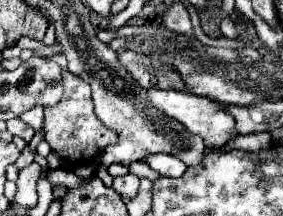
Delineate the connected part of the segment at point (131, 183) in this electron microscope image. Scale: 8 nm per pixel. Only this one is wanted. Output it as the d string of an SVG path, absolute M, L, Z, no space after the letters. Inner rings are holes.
M133 173L123 175L123 177L115 177L113 189L123 197L135 197L135 193L139 189L139 177L133 175Z

